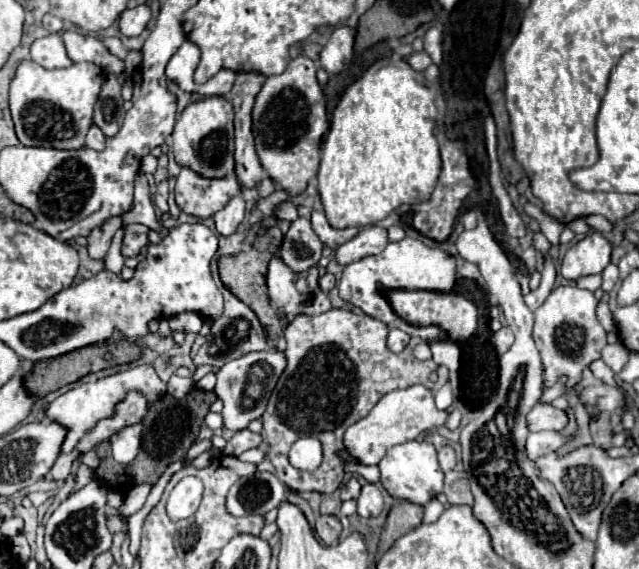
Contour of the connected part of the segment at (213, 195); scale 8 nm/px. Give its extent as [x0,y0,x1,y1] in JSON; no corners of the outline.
[175,167,241,219]

